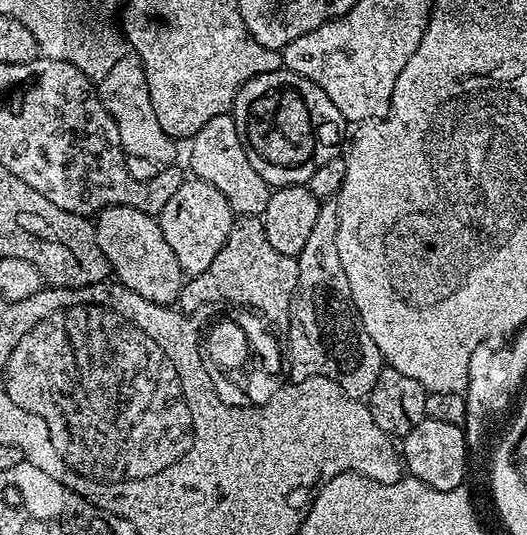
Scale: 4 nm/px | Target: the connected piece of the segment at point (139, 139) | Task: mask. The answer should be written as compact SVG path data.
M119 57L117 63L113 63L112 69L98 81L97 96L105 111L109 111L113 123L117 123L123 152L127 157L149 159L159 167L167 167L174 162L171 160L175 157L176 142L169 135L165 135L165 131L161 131L161 123L157 123L157 115L153 115L153 103L149 99L149 87L139 57Z

